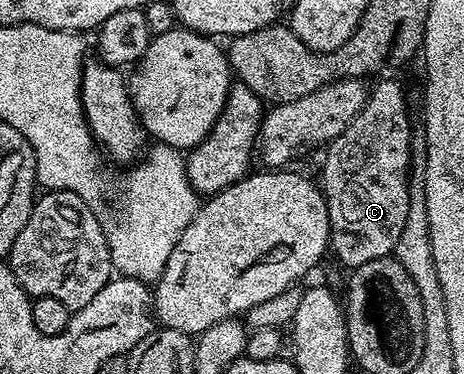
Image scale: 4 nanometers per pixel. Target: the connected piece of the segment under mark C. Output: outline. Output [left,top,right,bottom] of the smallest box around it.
[319,82,413,268]

